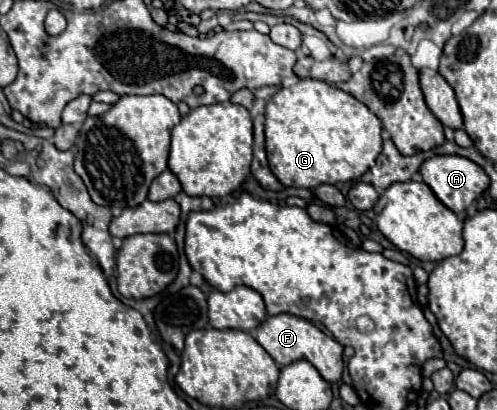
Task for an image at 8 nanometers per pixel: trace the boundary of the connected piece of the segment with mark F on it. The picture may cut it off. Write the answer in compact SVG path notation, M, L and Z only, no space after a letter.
M279 313L279 315L269 315L255 331L255 339L261 343L261 347L275 359L279 367L289 365L299 359L307 359L313 363L313 367L321 373L321 377L329 383L339 383L341 381L341 371L343 371L343 347L329 335L325 335L321 329L317 329L311 321L291 315L291 313Z

